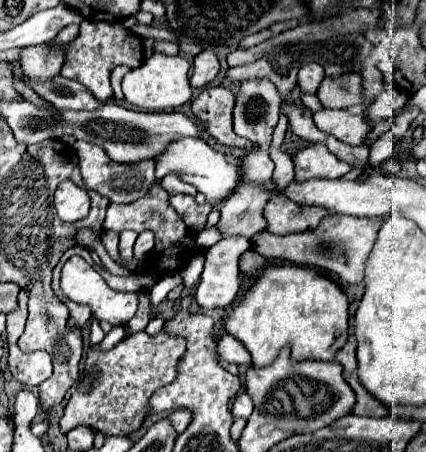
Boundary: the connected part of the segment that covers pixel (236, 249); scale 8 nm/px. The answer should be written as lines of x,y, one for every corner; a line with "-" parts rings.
243,236
223,238
205,252
205,270
195,290
199,306
213,310
229,306
241,288
241,272
237,266
239,256
251,248
251,242

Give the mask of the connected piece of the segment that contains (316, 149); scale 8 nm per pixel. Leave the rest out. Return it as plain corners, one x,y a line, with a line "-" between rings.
309,144
309,146
297,148
291,156
295,164
295,182
309,178
343,176
351,170
349,166
345,166
345,162
339,162
323,144

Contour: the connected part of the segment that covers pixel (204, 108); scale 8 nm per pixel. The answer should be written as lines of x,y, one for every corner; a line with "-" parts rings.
207,86
191,104
193,114
205,122
211,136
215,136
225,146
251,148
253,144
233,132
231,112
235,106
235,96
223,86

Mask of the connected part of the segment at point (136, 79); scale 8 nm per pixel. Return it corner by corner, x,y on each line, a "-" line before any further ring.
151,54
145,64
135,70
129,70
121,82
125,100
145,112
171,112
173,108
183,106
191,98
189,86
189,62
181,56

